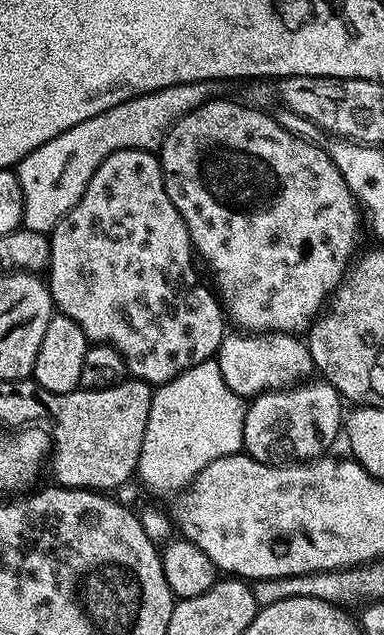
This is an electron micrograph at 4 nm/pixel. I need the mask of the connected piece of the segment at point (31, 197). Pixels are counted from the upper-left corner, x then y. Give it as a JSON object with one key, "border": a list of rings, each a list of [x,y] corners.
{"border":[[[209,82],[181,83],[147,95],[135,95],[133,99],[120,105],[112,105],[112,109],[104,109],[104,113],[96,113],[96,117],[88,117],[88,121],[80,121],[80,125],[72,125],[72,129],[64,129],[60,137],[52,137],[52,141],[44,141],[44,145],[32,149],[32,153],[25,155],[16,168],[22,190],[22,227],[28,231],[43,233],[53,231],[54,226],[78,204],[84,189],[88,189],[88,181],[92,181],[96,169],[100,169],[105,159],[124,149],[157,152],[174,123],[211,98],[210,87]]]}

